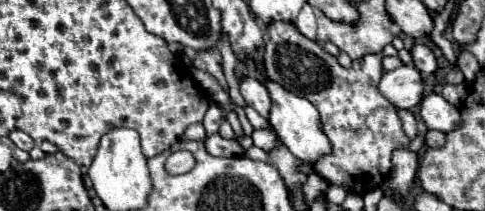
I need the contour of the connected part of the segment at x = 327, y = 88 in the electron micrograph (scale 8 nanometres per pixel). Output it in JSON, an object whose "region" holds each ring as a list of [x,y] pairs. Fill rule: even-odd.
{"region":[[[270,23],[268,35],[270,39],[264,47],[266,75],[290,91],[298,91],[300,97],[318,109],[322,131],[332,145],[332,151],[322,155],[312,169],[326,183],[348,187],[348,191],[358,195],[380,187],[390,171],[392,151],[410,145],[396,107],[378,91],[378,81],[384,73],[382,55],[366,55],[356,59],[350,69],[344,69],[336,57],[328,55],[316,41],[300,35],[290,23]]]}

